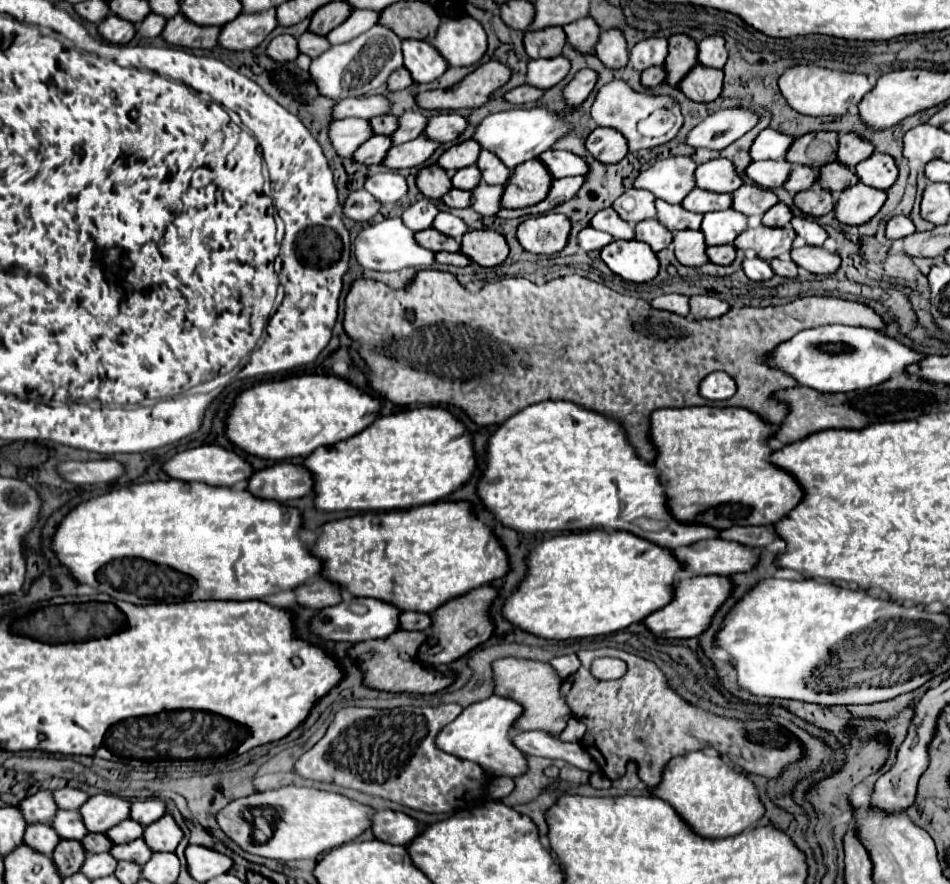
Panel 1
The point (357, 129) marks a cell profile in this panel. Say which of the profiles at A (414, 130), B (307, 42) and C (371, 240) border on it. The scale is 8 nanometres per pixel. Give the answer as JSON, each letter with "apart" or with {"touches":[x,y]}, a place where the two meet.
{"A":"apart","B":"apart","C":"apart"}

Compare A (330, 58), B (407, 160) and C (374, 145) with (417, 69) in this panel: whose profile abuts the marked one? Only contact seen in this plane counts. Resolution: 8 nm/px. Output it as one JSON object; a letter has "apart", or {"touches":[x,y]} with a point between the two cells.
{"A":{"touches":[402,54]},"B":"apart","C":"apart"}

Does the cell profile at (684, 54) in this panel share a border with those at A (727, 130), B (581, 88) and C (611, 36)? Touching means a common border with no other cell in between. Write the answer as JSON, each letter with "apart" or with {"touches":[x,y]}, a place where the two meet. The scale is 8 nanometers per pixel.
{"A":"apart","B":"apart","C":"apart"}

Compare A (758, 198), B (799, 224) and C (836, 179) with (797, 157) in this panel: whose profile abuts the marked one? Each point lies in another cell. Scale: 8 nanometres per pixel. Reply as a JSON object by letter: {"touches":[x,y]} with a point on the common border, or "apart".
{"A":"apart","B":"apart","C":{"touches":[827,163]}}

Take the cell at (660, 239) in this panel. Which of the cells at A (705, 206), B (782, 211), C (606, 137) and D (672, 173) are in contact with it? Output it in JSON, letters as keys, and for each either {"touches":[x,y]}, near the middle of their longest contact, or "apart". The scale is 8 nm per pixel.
{"A":"apart","B":"apart","C":"apart","D":"apart"}

